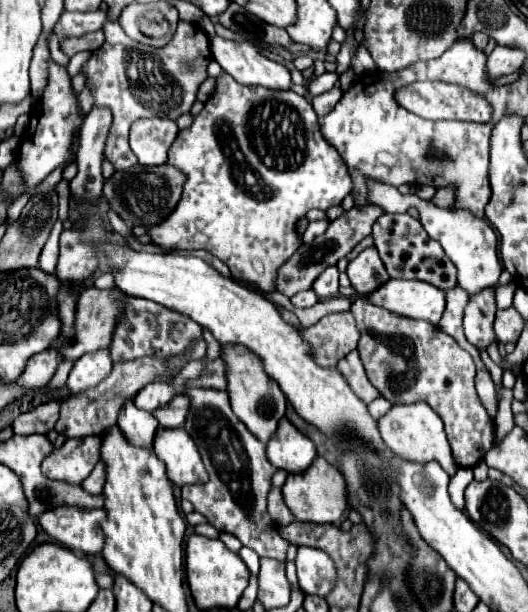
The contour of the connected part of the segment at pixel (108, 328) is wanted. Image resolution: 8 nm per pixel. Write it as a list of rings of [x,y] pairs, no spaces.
[[[93,286],[87,288],[87,290],[83,290],[83,294],[77,300],[75,338],[69,340],[67,344],[63,344],[63,348],[59,350],[63,358],[67,358],[67,360],[79,360],[83,354],[109,348],[109,344],[111,344],[111,332],[113,332],[113,326],[115,326],[115,316],[119,314],[119,304],[117,304],[115,298],[121,298],[121,296],[125,296],[125,294],[121,294],[119,290],[115,290],[115,292],[99,292]]]

